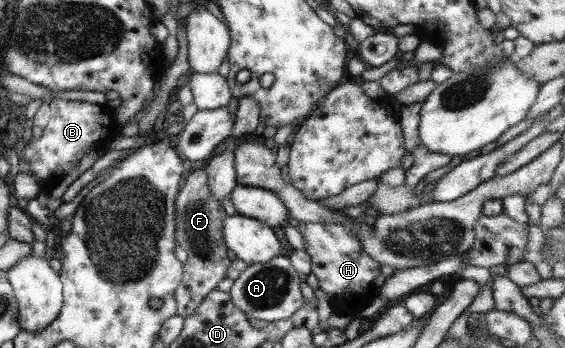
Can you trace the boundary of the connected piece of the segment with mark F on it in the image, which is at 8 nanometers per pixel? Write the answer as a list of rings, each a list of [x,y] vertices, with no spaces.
[[[196,166],[183,181],[183,187],[179,188],[173,200],[174,245],[187,253],[186,263],[182,263],[180,282],[173,291],[176,314],[181,318],[191,315],[194,307],[205,299],[205,295],[213,291],[219,281],[226,277],[226,269],[230,262],[222,238],[222,225],[227,215],[220,200],[216,200],[210,194],[206,181],[207,176],[203,166]]]

